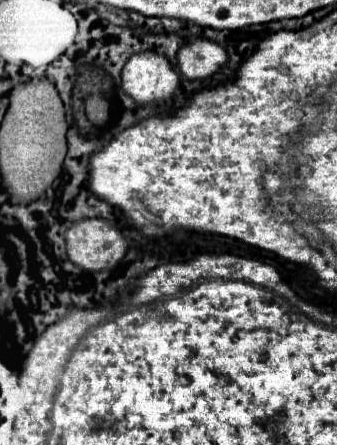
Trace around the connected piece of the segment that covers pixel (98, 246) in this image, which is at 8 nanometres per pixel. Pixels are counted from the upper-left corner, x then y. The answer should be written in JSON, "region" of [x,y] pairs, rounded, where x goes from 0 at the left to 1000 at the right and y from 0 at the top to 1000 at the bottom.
{"region":[[[300,490],[223,499],[223,508],[199,517],[193,535],[205,584],[258,611],[341,602],[377,562],[377,544],[359,521]]]}

